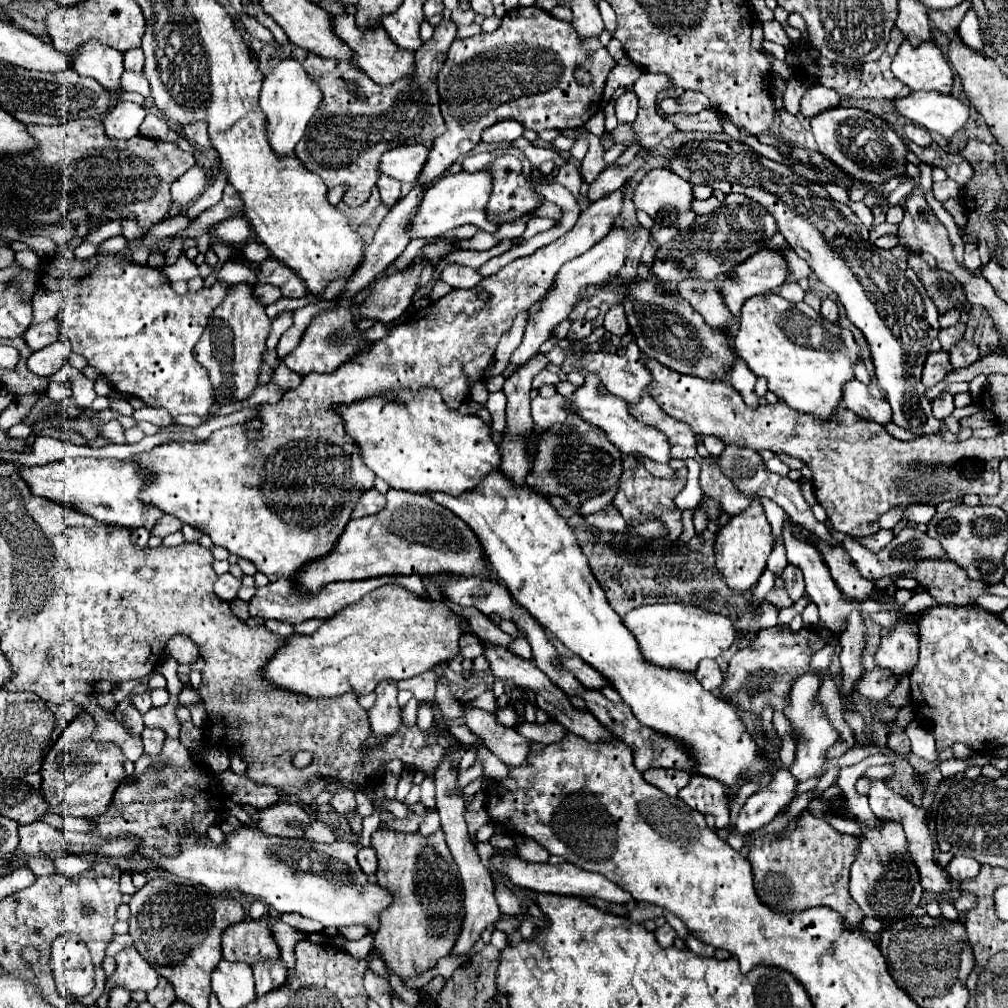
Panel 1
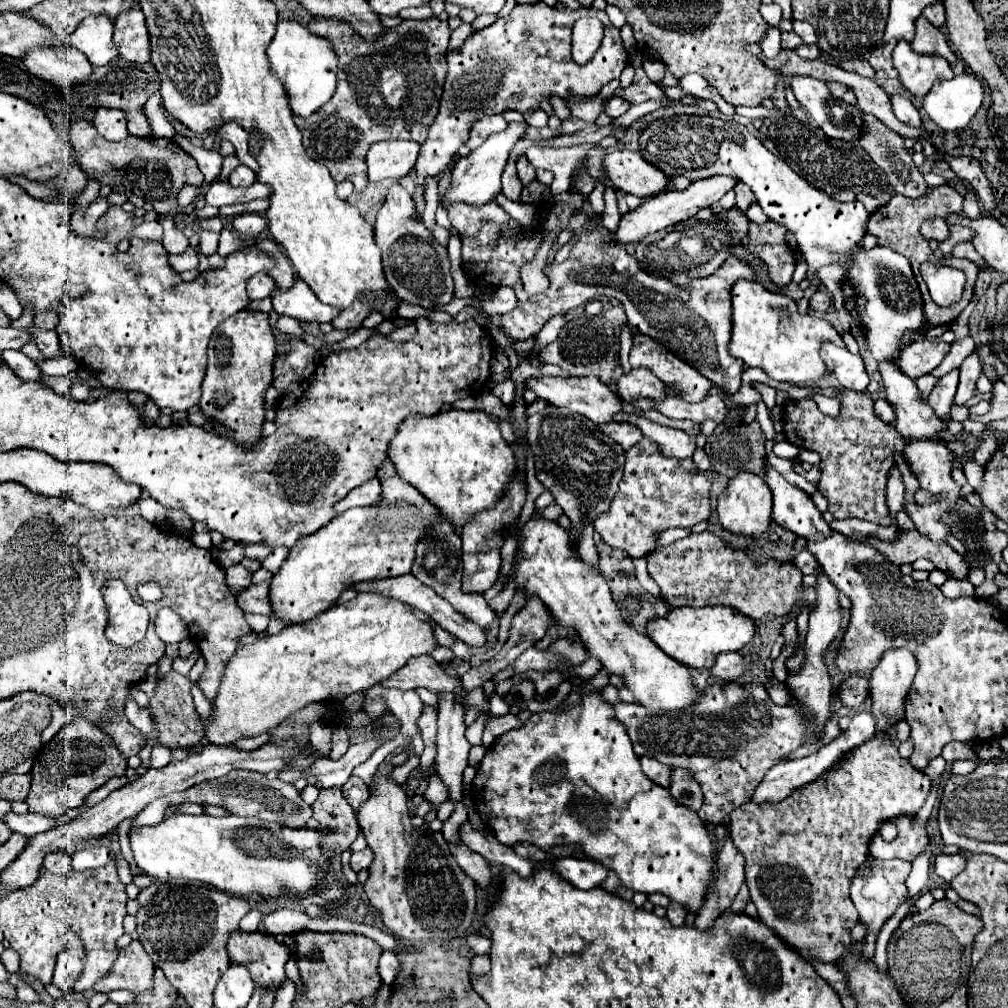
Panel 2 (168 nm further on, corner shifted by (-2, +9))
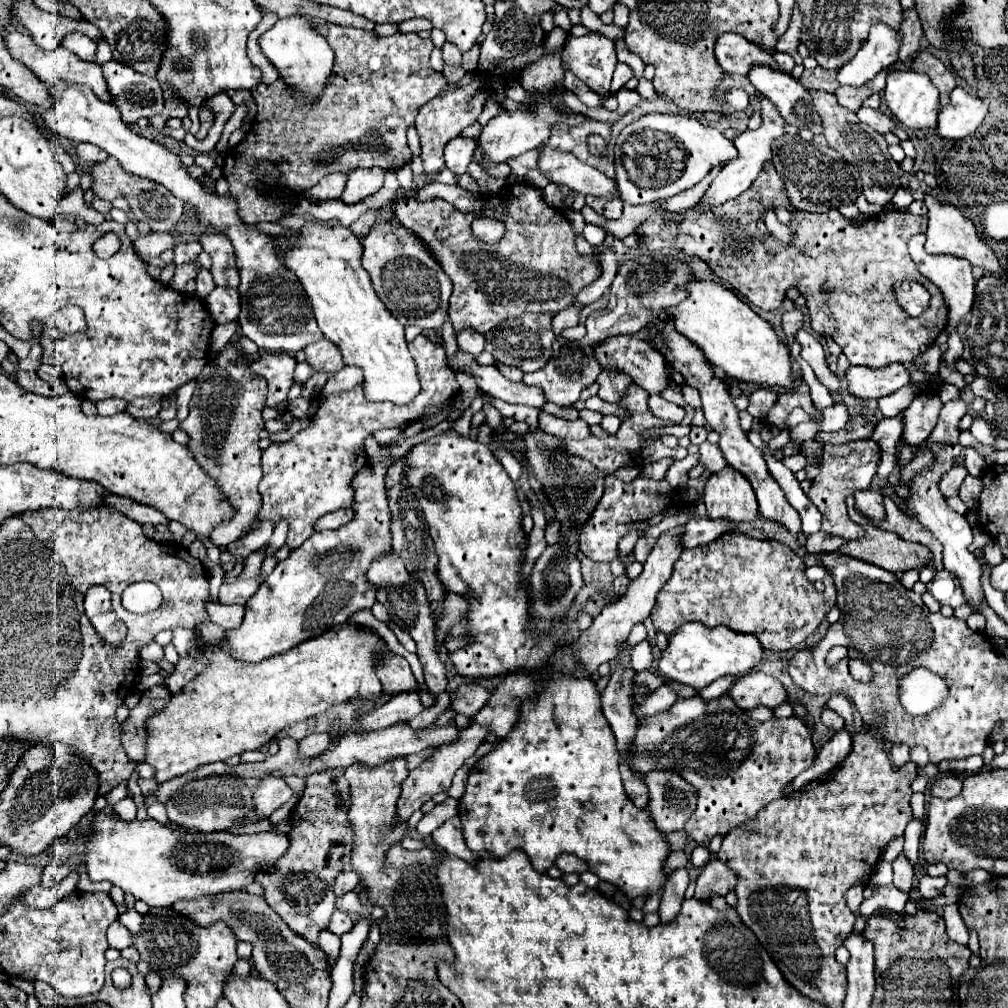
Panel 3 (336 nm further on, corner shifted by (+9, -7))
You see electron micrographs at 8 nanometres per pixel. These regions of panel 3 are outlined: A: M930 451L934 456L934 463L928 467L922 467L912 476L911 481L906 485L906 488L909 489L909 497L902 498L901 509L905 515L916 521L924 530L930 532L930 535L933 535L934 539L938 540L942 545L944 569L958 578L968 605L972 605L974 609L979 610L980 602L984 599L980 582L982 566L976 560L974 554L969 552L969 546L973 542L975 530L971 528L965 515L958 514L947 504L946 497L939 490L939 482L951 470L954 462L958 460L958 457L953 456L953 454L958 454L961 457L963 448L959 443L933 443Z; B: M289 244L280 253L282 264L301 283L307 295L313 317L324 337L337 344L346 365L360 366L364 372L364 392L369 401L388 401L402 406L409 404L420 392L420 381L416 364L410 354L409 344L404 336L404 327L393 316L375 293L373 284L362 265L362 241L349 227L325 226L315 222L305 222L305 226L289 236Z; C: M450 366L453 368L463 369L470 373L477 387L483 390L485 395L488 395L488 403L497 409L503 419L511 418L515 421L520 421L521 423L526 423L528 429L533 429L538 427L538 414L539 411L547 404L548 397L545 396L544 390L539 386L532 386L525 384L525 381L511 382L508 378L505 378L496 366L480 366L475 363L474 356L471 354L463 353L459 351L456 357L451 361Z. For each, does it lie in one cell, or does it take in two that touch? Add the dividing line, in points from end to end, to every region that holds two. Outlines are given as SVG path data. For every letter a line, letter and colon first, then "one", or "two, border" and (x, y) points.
A: one
B: one
C: two, border (488, 395), (493, 395), (509, 403), (535, 407), (538, 411)

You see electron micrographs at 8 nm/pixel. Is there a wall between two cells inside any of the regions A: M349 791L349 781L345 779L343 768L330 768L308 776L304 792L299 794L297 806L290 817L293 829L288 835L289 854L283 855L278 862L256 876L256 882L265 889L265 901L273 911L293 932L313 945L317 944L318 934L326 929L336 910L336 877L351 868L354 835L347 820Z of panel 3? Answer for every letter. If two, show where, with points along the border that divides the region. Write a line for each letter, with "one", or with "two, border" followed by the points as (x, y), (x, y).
A: one

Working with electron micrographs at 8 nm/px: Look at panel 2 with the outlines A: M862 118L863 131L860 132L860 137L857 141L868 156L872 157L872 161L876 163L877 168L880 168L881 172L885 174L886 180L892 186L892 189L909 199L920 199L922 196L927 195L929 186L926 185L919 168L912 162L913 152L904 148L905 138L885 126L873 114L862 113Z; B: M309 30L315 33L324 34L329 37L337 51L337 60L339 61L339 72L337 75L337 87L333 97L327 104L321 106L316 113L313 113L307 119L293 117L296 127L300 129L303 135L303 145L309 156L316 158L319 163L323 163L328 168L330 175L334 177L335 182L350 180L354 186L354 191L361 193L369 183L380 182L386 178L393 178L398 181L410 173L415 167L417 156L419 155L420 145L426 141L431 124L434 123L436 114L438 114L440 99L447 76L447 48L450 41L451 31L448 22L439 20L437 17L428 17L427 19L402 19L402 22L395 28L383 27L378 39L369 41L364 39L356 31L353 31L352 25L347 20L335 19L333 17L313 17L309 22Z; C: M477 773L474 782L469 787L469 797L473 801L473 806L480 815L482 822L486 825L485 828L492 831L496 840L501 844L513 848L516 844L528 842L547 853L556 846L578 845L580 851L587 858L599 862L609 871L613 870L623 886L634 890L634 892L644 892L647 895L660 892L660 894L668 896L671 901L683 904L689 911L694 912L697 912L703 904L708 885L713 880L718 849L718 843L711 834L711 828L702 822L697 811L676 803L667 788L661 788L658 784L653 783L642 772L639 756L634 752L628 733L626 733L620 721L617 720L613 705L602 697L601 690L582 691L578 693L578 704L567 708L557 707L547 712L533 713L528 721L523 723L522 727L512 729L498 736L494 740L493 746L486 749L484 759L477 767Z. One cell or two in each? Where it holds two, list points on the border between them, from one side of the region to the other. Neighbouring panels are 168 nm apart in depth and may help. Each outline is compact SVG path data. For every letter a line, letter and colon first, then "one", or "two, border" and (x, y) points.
A: one
B: two, border (419, 145), (412, 140), (376, 141), (367, 150), (364, 158), (369, 182)
C: one

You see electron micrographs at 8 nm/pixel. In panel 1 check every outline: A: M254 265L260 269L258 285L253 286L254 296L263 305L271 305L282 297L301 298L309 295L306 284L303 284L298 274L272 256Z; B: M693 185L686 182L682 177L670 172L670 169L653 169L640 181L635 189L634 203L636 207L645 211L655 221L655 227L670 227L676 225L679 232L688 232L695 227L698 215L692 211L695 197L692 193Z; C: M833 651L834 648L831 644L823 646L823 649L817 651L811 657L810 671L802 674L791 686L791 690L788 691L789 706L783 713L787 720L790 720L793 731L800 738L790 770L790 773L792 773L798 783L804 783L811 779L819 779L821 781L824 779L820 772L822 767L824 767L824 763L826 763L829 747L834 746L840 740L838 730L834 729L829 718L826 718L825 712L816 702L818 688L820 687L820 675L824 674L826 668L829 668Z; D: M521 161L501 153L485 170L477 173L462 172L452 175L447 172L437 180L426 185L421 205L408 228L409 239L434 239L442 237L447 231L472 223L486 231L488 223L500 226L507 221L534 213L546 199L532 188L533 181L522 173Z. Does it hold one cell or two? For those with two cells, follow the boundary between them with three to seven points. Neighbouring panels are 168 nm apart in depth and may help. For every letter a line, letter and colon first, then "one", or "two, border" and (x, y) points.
A: two, border (258, 281), (274, 284), (283, 296)
B: one
C: one
D: two, border (485, 169), (490, 177), (490, 192), (485, 207), (486, 218)

